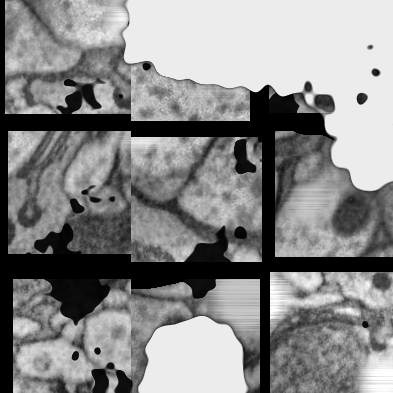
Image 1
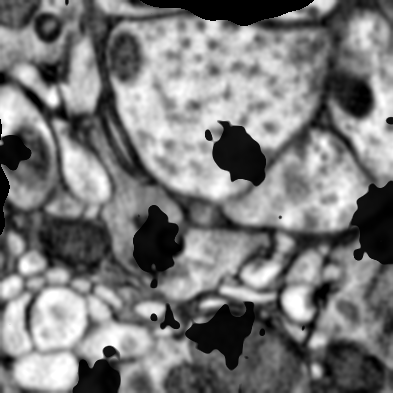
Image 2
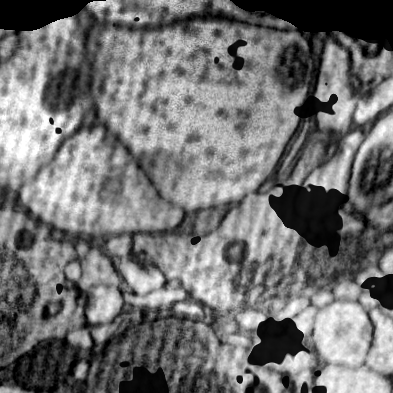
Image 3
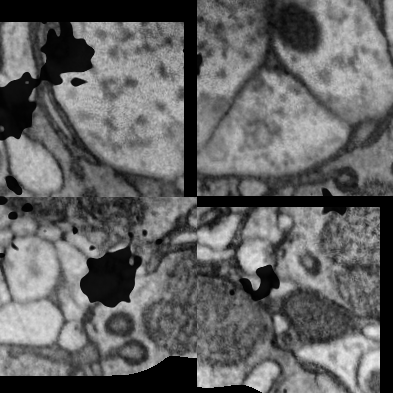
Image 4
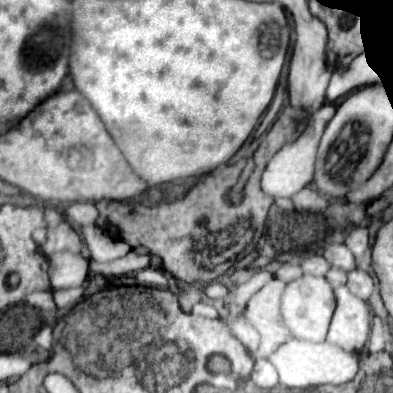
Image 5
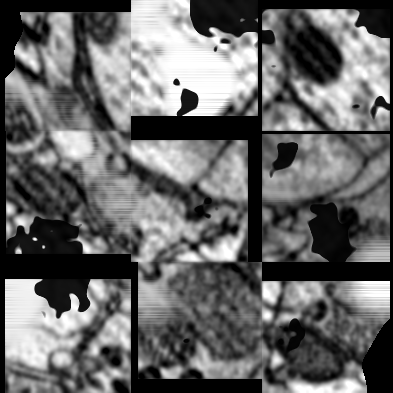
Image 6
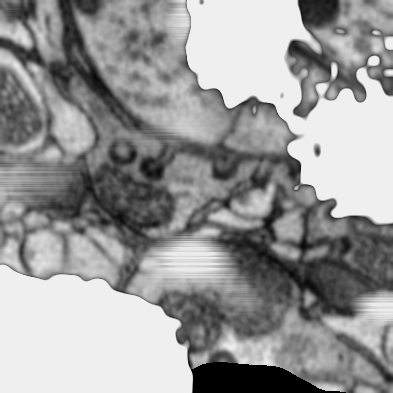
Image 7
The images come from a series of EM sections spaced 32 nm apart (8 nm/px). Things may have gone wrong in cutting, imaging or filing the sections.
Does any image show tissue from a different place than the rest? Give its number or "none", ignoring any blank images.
none

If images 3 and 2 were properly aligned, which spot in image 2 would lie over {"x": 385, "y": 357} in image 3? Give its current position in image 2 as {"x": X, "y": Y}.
{"x": 14, "y": 339}

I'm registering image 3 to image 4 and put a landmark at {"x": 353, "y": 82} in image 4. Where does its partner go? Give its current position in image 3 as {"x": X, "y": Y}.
{"x": 13, "y": 143}

